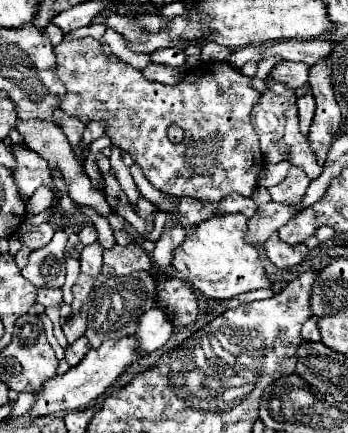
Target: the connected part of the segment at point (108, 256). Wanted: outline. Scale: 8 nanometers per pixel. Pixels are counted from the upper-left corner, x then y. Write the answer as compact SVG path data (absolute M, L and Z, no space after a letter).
M139 244L119 246L105 250L103 254L103 274L105 276L125 276L135 270L151 270L151 258L143 252Z

